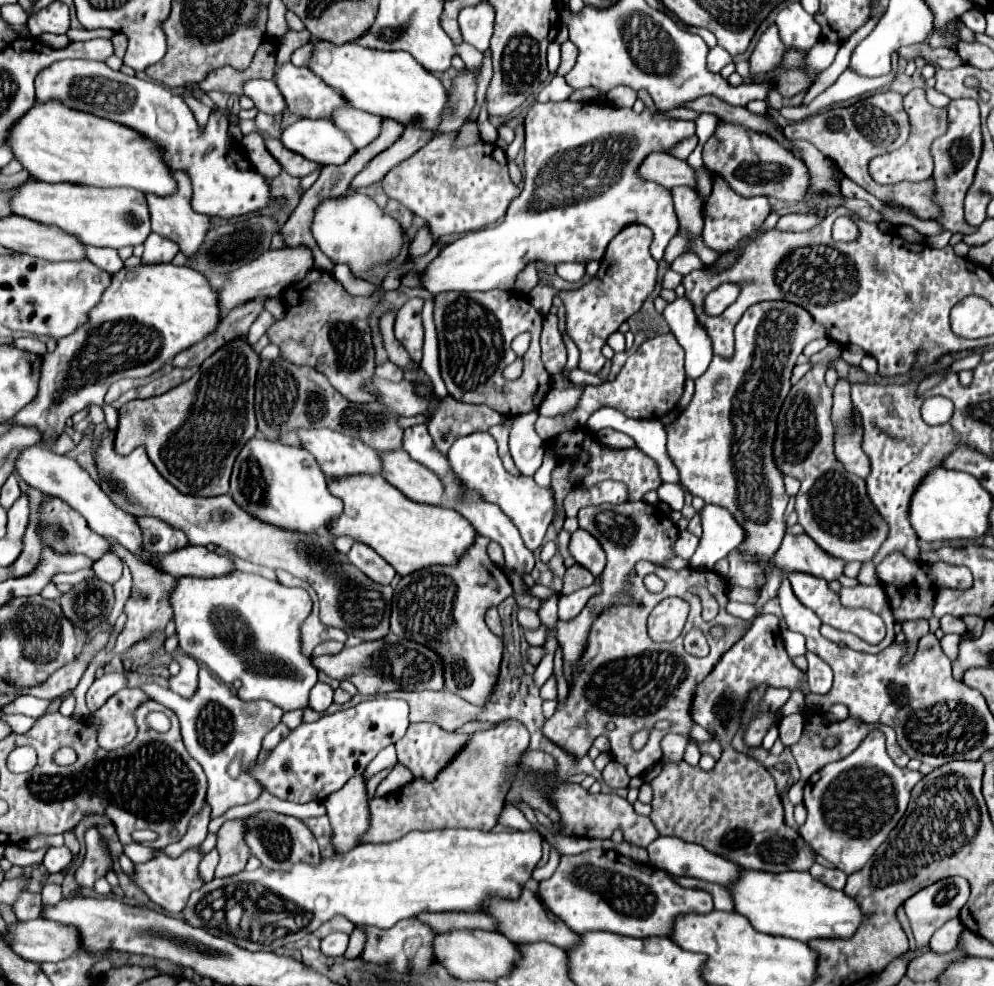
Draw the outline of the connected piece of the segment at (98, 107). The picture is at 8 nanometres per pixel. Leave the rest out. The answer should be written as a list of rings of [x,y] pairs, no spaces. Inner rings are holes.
[[[61,60],[43,68],[35,78],[37,102],[59,100],[69,108],[95,114],[131,128],[151,138],[157,146],[165,148],[169,164],[173,170],[185,170],[193,182],[193,208],[207,216],[233,218],[269,204],[269,184],[265,178],[249,164],[245,150],[241,154],[235,148],[231,154],[231,144],[227,142],[227,116],[221,110],[213,110],[205,130],[199,132],[193,112],[183,102],[179,94],[173,94],[165,86],[149,80],[139,80],[135,76],[125,76],[123,72],[111,70],[105,62],[93,60]]]

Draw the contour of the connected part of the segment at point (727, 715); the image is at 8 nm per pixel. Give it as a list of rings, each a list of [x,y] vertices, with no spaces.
[[[773,614],[757,616],[751,628],[747,630],[747,634],[729,652],[721,656],[719,664],[701,682],[701,686],[697,688],[697,696],[693,700],[695,724],[713,732],[719,744],[725,738],[733,740],[733,736],[741,728],[741,714],[749,700],[749,694],[759,684],[773,686],[773,688],[785,686],[789,690],[795,690],[801,686],[803,692],[809,694],[805,674],[791,662],[791,658],[785,652],[785,644],[779,632],[779,618]]]

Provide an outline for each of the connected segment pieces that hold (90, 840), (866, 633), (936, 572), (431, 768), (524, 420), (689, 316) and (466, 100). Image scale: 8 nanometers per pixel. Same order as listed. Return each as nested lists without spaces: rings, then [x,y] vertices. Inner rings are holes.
[[[89,828],[85,832],[85,844],[87,854],[75,872],[75,880],[81,888],[93,888],[93,884],[99,878],[103,878],[109,868],[113,868],[113,856],[109,848],[103,844],[97,828]]]
[[[789,572],[787,578],[791,580],[793,592],[795,592],[795,596],[799,598],[799,602],[801,602],[803,606],[811,608],[811,610],[823,620],[823,624],[829,624],[829,626],[833,626],[833,628],[837,628],[837,630],[847,630],[847,632],[855,634],[855,636],[872,645],[880,643],[885,637],[886,626],[880,616],[867,609],[845,608],[845,606],[839,602],[839,594],[835,594],[835,592],[829,588],[829,582],[827,582],[827,580],[817,578],[817,576],[813,576],[813,574],[807,574],[807,572]]]
[[[891,554],[887,556],[885,562],[879,564],[877,568],[879,578],[885,586],[885,592],[891,602],[891,610],[895,616],[895,622],[903,624],[905,620],[911,618],[931,618],[931,606],[935,600],[935,588],[939,586],[949,586],[949,588],[969,588],[973,584],[973,576],[967,568],[963,566],[949,566],[949,564],[917,564],[905,560],[905,556]]]
[[[423,722],[423,724],[411,724],[407,734],[395,744],[397,746],[397,758],[403,766],[407,766],[413,772],[413,778],[423,778],[423,780],[435,780],[437,774],[453,762],[453,758],[467,746],[469,734],[459,734],[459,732],[447,732],[441,726],[433,722]]]
[[[531,412],[529,416],[515,416],[513,426],[509,430],[509,450],[513,462],[517,470],[521,470],[521,474],[525,476],[535,474],[545,454],[545,442],[539,438],[539,434],[533,428],[535,420],[537,420],[535,412]]]
[[[685,296],[673,300],[663,310],[663,318],[667,320],[671,332],[675,334],[677,342],[685,350],[685,374],[691,380],[697,380],[713,358],[713,342],[709,332],[699,324],[693,304]]]
[[[461,72],[457,74],[457,78],[453,80],[455,86],[453,90],[449,90],[449,104],[445,106],[445,116],[441,122],[441,132],[447,130],[457,130],[465,118],[471,114],[473,106],[475,106],[475,76],[477,72]]]

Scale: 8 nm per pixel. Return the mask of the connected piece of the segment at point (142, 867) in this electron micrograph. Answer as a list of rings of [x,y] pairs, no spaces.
[[[161,850],[157,852],[157,856],[149,862],[143,862],[143,864],[137,864],[135,866],[135,884],[161,908],[165,908],[169,914],[181,914],[183,908],[187,906],[189,902],[189,896],[191,892],[199,890],[205,882],[199,874],[199,862],[201,862],[201,854],[199,850],[189,850],[189,852],[183,852],[179,858],[169,858],[165,856]]]

